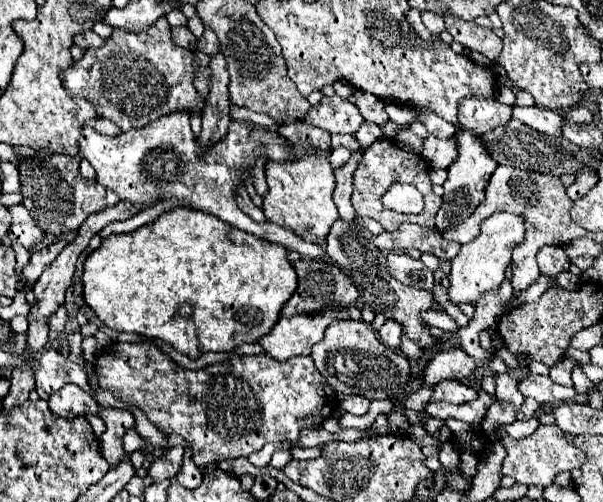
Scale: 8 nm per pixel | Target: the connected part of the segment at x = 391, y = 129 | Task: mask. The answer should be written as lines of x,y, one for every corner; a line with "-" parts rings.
387,120
387,122
381,126
383,138
387,138
387,140
395,140
395,136
397,136
401,130
409,130
409,124
395,124
393,120

